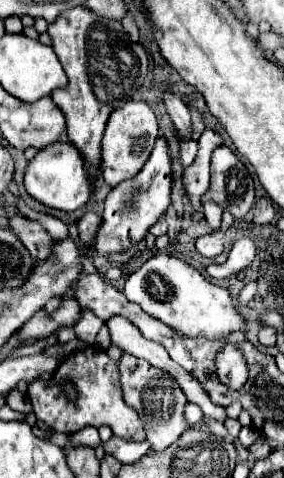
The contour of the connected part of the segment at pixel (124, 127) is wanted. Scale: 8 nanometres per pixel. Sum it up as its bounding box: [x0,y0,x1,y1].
[102,102,158,188]

